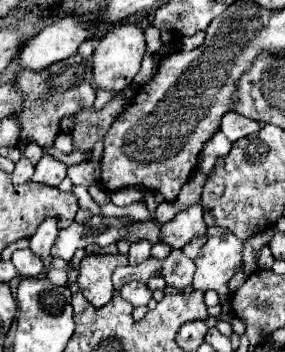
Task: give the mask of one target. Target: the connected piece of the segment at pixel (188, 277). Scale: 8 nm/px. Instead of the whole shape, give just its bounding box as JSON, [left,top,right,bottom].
[162,251,196,291]

